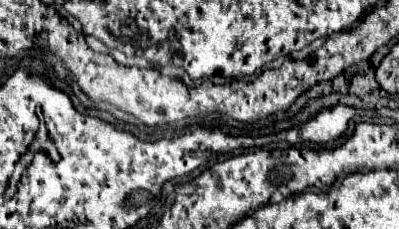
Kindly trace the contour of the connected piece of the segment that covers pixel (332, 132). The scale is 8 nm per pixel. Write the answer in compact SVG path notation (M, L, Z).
M335 106L331 110L323 110L317 118L309 120L301 128L291 128L278 132L277 139L287 141L290 145L307 140L315 144L327 144L331 140L341 138L347 132L349 120L355 118L357 110L349 106Z

